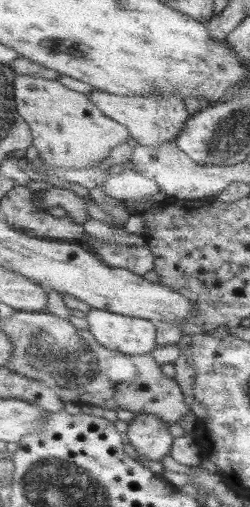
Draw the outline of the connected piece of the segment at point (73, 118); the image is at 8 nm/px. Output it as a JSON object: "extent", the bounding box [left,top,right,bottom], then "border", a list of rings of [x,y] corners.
{"extent":[17,75,133,169],"border":[[[31,75],[17,76],[17,103],[34,131],[39,157],[56,168],[86,169],[100,165],[112,149],[133,138],[129,127],[106,115],[88,94],[75,91],[62,80]]]}

